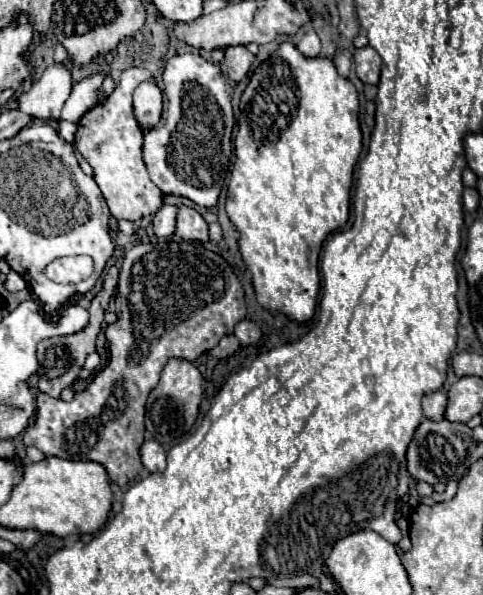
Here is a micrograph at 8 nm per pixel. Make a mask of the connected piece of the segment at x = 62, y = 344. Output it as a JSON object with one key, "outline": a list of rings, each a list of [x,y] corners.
{"outline":[[[109,267],[107,271],[107,277],[105,277],[105,283],[103,283],[103,291],[97,293],[97,297],[91,301],[89,305],[89,325],[79,331],[79,333],[73,333],[69,337],[53,337],[53,339],[47,339],[47,341],[41,341],[37,345],[37,355],[39,355],[39,391],[51,395],[51,397],[59,397],[61,389],[65,389],[67,385],[71,385],[83,363],[85,363],[85,357],[89,353],[95,351],[95,339],[101,331],[101,325],[103,325],[103,313],[105,309],[109,309],[109,299],[111,295],[115,293],[115,287],[117,287],[117,275],[119,275],[119,269],[117,267]]]}

